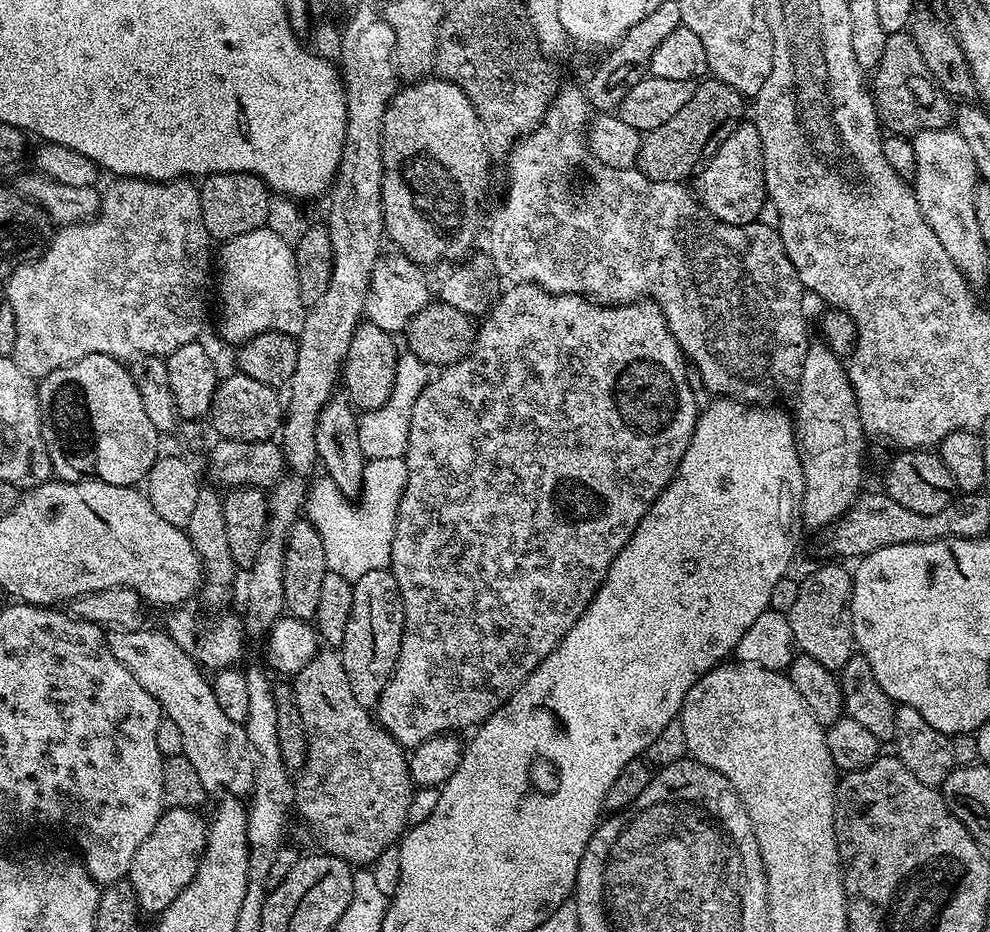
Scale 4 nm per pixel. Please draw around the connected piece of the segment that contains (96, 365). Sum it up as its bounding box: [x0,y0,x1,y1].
[38,354,161,488]

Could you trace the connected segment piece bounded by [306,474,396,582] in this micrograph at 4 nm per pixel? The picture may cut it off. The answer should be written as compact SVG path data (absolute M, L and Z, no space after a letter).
M321 475L321 480L315 480L311 481L306 492L306 519L315 526L318 534L322 534L328 571L342 574L342 578L355 582L369 570L388 568L392 563L392 549L388 547L388 540L394 542L396 527L388 524L388 528L376 528L376 524L360 520L360 516L352 512L352 504L344 508L350 501L349 497L340 493L328 475Z

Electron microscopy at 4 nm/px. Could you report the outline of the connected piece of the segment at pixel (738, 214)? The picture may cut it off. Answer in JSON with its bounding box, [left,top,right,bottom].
[694,122,766,224]

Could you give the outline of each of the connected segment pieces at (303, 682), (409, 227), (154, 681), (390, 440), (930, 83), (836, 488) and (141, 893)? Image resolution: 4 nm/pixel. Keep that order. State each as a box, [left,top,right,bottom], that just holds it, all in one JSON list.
[[292,650,414,866],[382,78,490,264],[109,631,254,798],[358,351,429,460],[870,31,953,137],[795,343,866,529],[126,808,206,913]]

